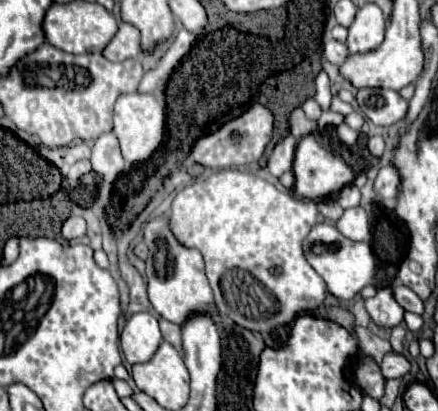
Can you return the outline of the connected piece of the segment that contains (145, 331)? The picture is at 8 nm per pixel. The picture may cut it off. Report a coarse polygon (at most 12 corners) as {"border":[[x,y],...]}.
{"border":[[151,313],[131,315],[121,349],[131,365],[159,349],[159,323]]}

